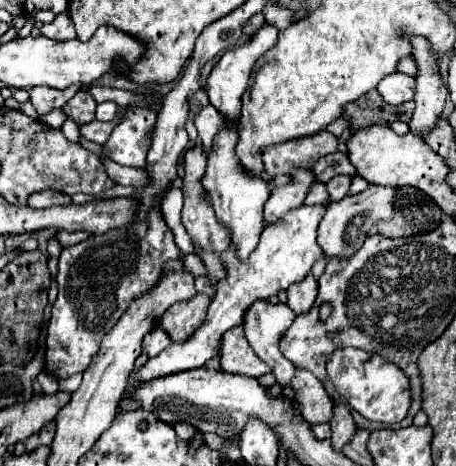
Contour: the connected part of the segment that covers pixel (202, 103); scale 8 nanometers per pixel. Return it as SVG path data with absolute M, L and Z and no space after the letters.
M200 89L198 93L194 93L194 95L190 97L190 111L192 111L192 113L198 113L198 111L202 111L208 103L210 103L210 101L208 101L206 93Z

